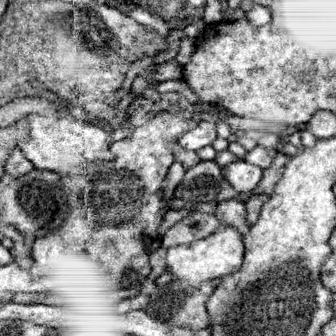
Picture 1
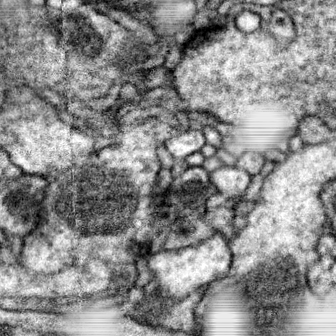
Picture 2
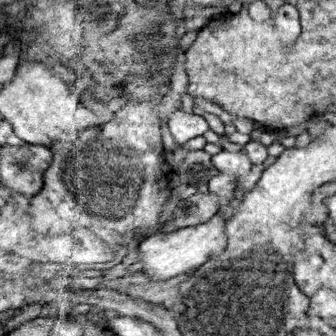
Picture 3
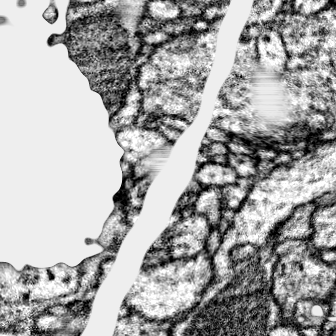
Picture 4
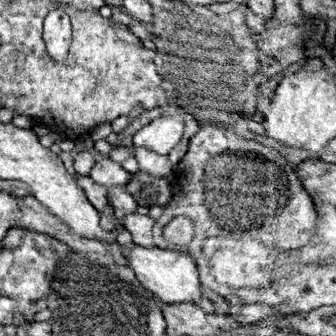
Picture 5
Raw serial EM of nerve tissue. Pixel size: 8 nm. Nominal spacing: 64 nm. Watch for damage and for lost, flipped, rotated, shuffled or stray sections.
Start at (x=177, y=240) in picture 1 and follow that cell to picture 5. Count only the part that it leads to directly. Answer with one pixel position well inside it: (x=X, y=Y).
(x=139, y=225)

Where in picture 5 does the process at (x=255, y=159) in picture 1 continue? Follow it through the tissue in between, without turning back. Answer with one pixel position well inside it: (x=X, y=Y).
(x=82, y=164)

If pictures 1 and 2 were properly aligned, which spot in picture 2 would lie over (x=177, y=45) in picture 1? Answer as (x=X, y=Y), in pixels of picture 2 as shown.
(x=166, y=51)

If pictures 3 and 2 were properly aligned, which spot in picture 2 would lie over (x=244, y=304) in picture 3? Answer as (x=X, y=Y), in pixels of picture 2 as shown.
(x=257, y=313)

